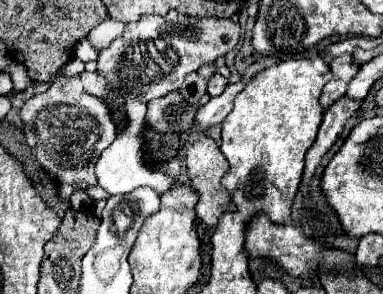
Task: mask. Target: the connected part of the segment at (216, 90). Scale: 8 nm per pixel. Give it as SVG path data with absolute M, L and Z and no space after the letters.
M216 72L216 74L210 78L210 82L208 82L208 94L210 94L210 96L218 96L218 94L224 92L226 86L228 86L228 78L224 78L222 74Z

